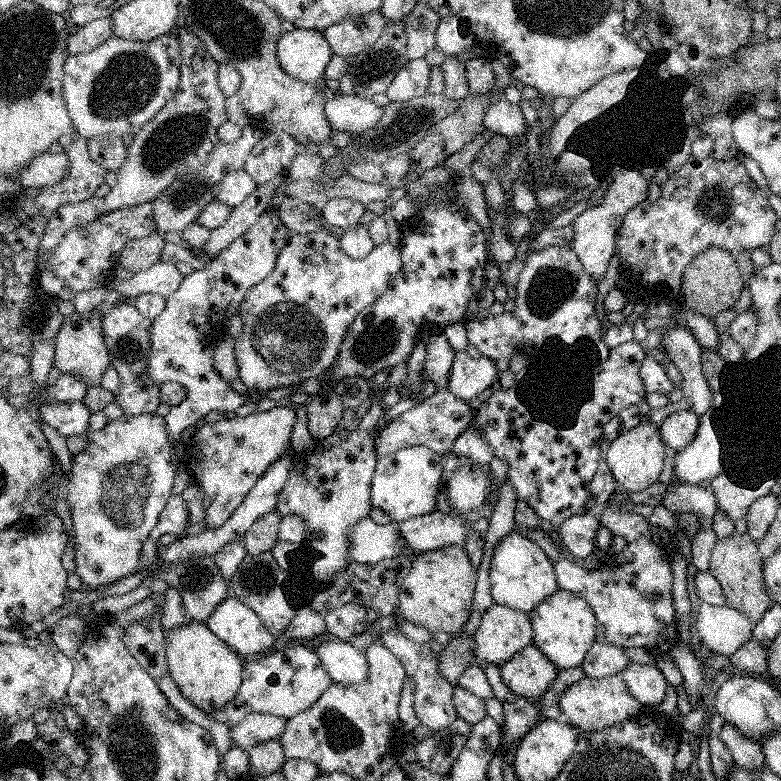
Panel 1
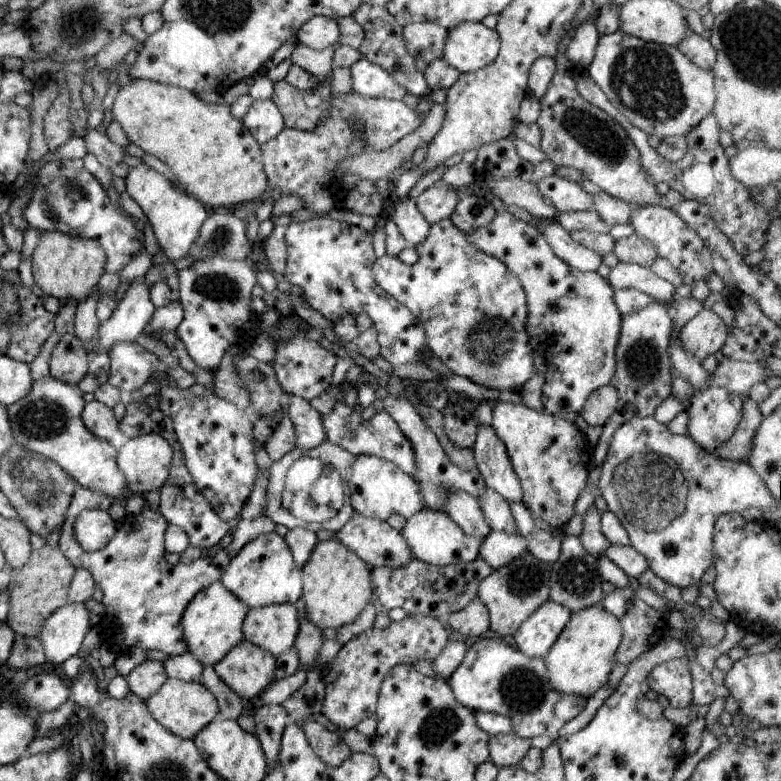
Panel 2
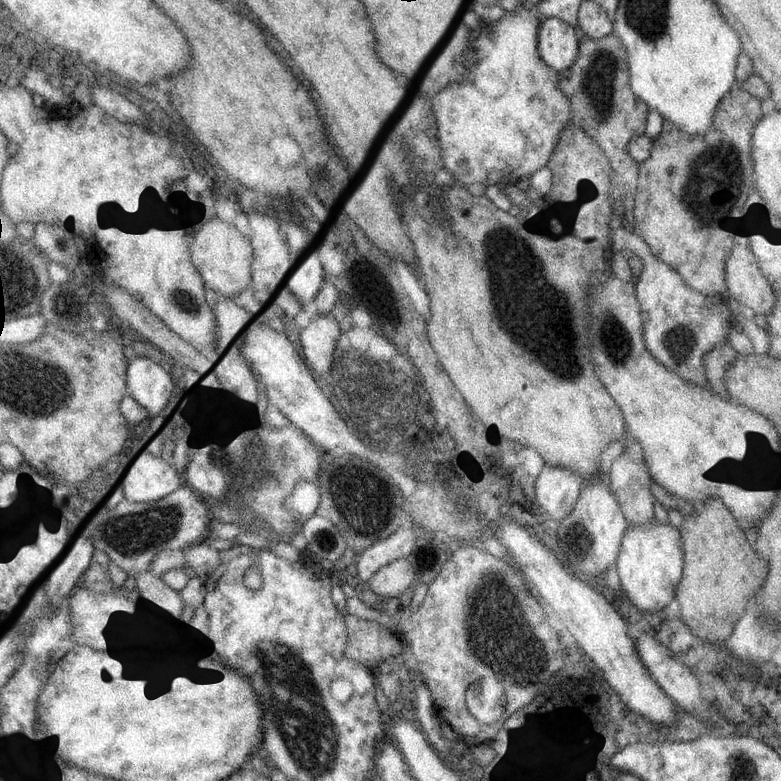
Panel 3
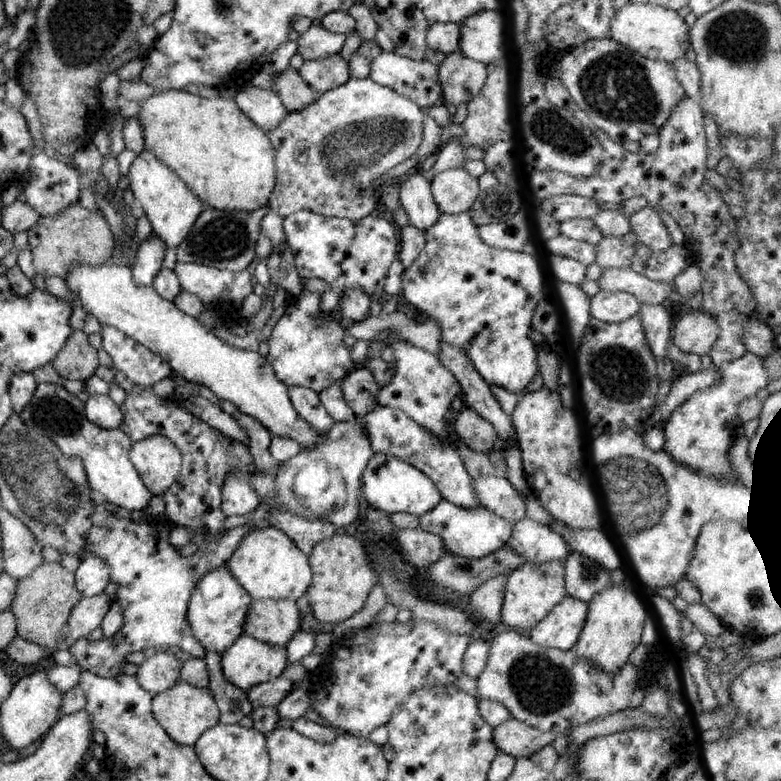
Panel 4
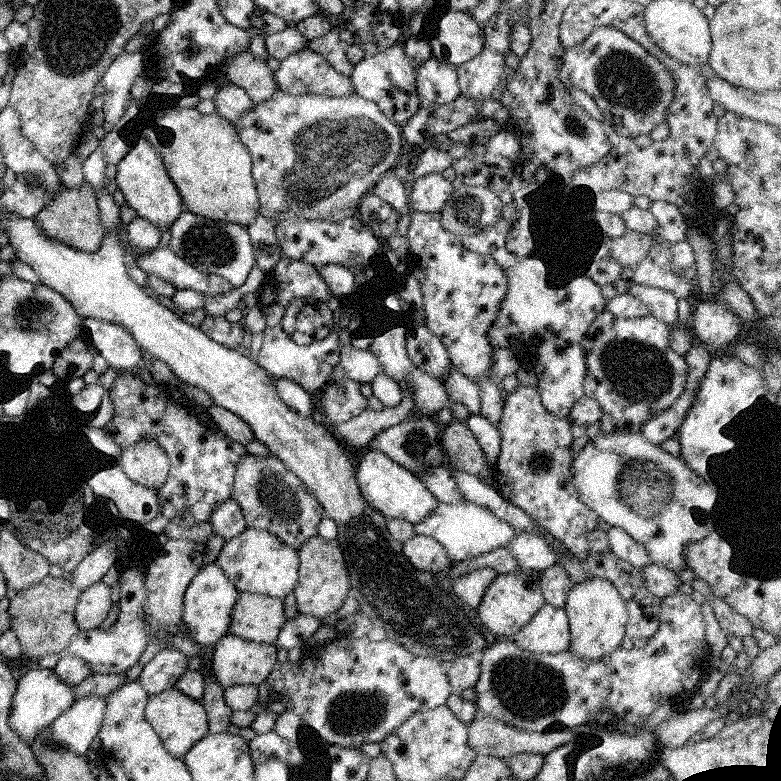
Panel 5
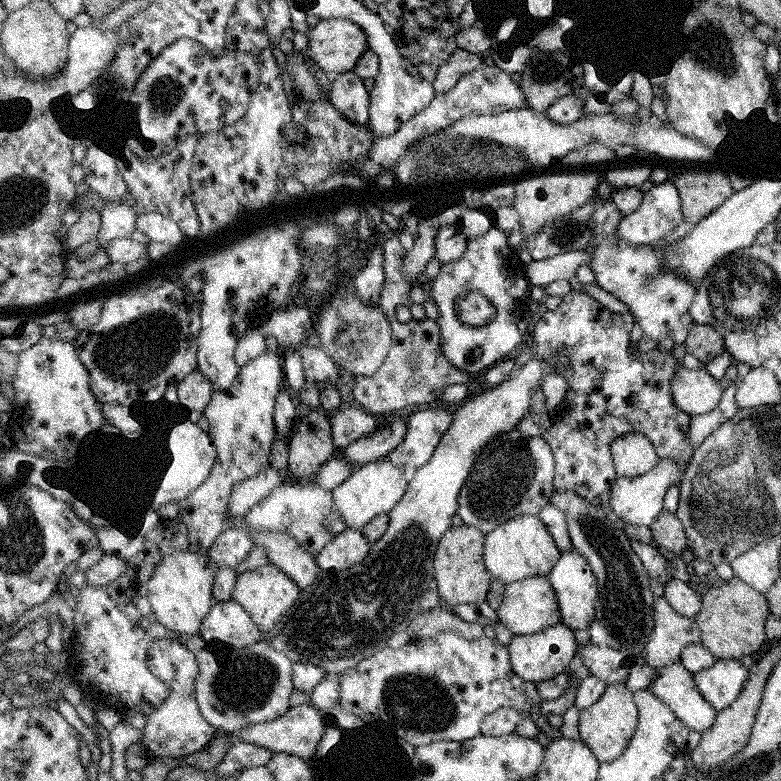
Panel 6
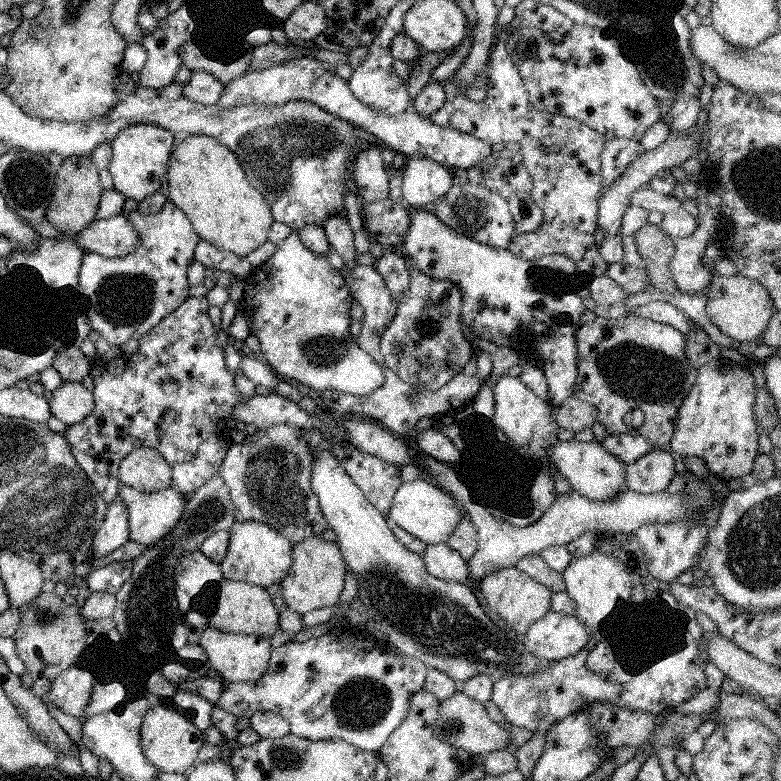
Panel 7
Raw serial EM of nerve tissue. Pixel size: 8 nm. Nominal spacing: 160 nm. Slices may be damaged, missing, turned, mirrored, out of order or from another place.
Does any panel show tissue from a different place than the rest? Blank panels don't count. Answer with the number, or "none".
3

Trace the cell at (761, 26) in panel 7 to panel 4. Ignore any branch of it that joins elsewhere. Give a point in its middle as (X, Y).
(751, 86)

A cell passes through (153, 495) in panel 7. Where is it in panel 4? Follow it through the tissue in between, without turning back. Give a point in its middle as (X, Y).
(56, 413)

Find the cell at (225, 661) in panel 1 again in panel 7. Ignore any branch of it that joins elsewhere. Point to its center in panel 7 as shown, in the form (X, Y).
(601, 586)

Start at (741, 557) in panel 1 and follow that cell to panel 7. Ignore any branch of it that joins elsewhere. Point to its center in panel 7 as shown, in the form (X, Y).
(52, 636)

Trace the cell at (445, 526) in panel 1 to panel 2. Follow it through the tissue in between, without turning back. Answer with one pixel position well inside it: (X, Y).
(377, 545)

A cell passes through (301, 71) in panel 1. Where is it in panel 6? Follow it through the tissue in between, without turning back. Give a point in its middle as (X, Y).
(334, 45)

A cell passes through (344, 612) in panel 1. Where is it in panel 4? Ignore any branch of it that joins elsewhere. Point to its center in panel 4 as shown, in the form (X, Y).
(374, 671)

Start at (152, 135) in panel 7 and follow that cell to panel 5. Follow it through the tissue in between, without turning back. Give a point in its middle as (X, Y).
(142, 177)

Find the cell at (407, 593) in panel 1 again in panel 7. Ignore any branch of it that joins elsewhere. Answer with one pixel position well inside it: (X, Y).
(318, 574)

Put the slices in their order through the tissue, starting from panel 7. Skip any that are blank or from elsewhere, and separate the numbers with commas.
7, 6, 5, 4, 2, 1

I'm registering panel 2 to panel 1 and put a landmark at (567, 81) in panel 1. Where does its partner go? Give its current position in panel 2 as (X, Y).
(213, 81)

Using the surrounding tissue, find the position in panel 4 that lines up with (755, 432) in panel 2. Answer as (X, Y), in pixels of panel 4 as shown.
(741, 436)

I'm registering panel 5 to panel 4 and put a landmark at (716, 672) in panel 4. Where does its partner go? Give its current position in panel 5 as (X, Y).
(730, 668)

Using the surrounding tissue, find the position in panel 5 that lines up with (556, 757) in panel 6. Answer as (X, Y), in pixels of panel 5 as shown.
(223, 760)

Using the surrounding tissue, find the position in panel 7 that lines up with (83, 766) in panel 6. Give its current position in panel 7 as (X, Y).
(696, 773)

